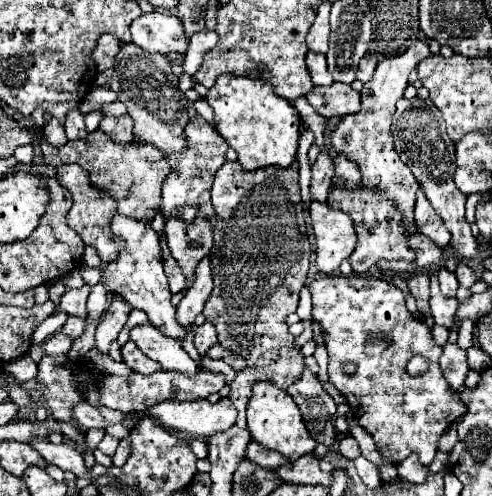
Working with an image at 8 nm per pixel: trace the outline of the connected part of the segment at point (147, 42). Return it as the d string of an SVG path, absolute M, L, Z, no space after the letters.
M150 12L138 16L130 24L130 34L132 42L144 48L146 52L184 52L188 48L186 38L184 38L184 28L182 22L166 12Z

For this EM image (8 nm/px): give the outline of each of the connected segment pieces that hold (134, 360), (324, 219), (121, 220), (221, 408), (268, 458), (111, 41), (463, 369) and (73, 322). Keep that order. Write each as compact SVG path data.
M128 340L124 346L122 346L122 358L124 362L136 370L136 372L142 372L142 374L154 374L158 368L158 364L154 364L150 358L146 358L136 346L132 340Z
M316 200L310 204L310 218L316 236L316 270L334 274L340 262L354 252L356 232L352 220L348 214Z
M112 216L110 230L114 238L120 238L124 242L122 252L114 262L110 262L102 270L102 284L110 292L120 292L126 302L130 302L134 308L144 310L152 322L152 326L158 326L158 330L166 336L174 338L184 338L186 332L184 328L178 328L178 322L174 320L174 306L170 302L172 292L168 288L168 280L162 268L162 250L158 244L158 234L150 226L150 218L136 220L136 218L126 218L126 216Z
M220 398L216 404L208 400L164 400L156 406L150 406L148 416L162 422L162 426L184 432L184 436L212 436L234 426L236 408L230 398Z
M254 440L248 444L244 458L246 458L250 464L262 466L262 468L276 468L276 466L280 466L280 464L292 464L290 460L284 458L280 453L270 452L270 450L262 448L260 444L254 444Z
M102 34L98 38L98 44L96 44L94 52L92 52L92 60L94 60L98 72L104 72L106 68L112 66L112 58L118 52L118 46L120 46L120 42L110 34Z
M446 344L444 352L440 356L440 368L444 372L444 378L452 392L456 392L468 374L466 364L466 350L462 350L458 344Z
M68 316L66 324L62 326L62 332L68 334L70 338L80 338L84 334L84 328L86 328L86 320L84 318L78 318L78 316Z

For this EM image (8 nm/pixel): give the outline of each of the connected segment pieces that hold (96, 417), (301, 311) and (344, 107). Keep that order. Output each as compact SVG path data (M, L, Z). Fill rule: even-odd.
M78 402L72 406L72 418L78 424L80 430L88 430L88 428L106 428L106 422L102 418L102 414L90 406L88 402Z
M304 286L304 288L302 288L302 292L300 292L300 304L298 304L296 314L300 316L300 320L302 320L302 322L306 322L306 320L310 320L310 318L312 318L311 294L308 292L308 288L306 288L306 286Z
M334 82L330 88L314 86L306 94L306 100L324 118L342 118L360 110L360 94L352 86L338 82Z

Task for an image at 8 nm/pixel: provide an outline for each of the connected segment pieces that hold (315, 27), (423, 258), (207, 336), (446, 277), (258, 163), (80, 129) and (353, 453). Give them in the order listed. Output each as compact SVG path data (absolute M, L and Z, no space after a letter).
M322 2L320 4L316 20L312 22L312 26L308 30L306 44L308 44L308 50L312 50L312 52L326 54L326 50L328 50L328 34L330 34L330 20L328 20L328 16L330 16L330 6L332 6L332 2Z
M412 236L410 244L412 244L412 248L416 248L416 250L418 250L416 264L418 264L420 268L434 266L434 264L438 264L438 262L442 260L444 250L442 250L442 248L438 248L430 238L424 238L424 236L416 236L416 238L414 238L414 236Z
M204 322L202 326L196 326L194 344L196 344L200 356L204 356L216 344L216 330L214 330L214 326L210 326L208 322Z
M444 266L440 268L440 272L438 272L438 282L440 282L440 292L444 294L444 296L456 296L456 290L458 290L458 280L456 280L456 276L452 274L452 272L448 272Z
M222 74L222 76L218 76L216 84L208 90L206 100L214 110L218 134L228 142L230 148L236 150L238 162L242 164L242 168L248 168L248 170L258 170L258 168L266 168L266 166L284 166L286 168L286 166L294 164L302 118L286 98L274 96L274 90L266 82L250 80L244 76Z
M70 110L66 114L64 128L66 128L68 140L80 140L80 138L84 138L88 134L86 132L86 126L84 126L84 116L78 110Z
M344 436L344 438L340 438L338 444L336 444L336 450L338 450L344 458L348 458L348 460L356 460L356 458L360 456L358 442L356 442L352 436Z

